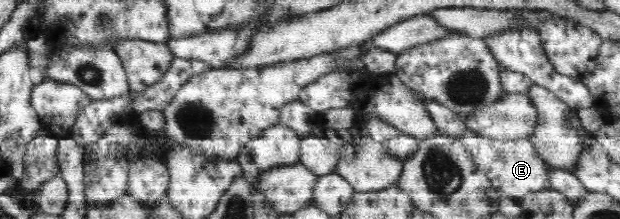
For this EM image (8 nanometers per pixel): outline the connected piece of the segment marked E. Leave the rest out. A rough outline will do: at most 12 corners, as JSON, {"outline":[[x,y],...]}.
{"outline":[[459,138],[501,196],[550,190],[529,139]]}

